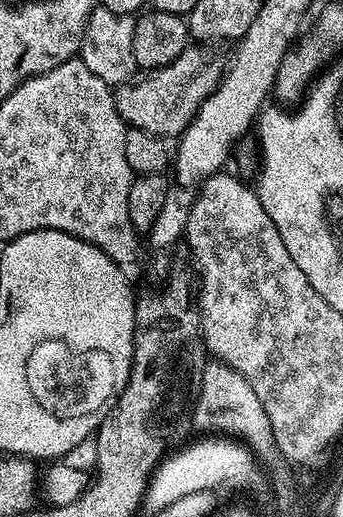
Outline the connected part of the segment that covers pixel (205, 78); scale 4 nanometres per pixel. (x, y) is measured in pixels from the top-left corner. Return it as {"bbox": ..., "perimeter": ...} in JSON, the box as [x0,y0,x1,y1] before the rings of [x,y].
{"bbox":[114,45,221,137],"perimeter":[[[189,45],[173,61],[152,71],[143,71],[114,88],[117,113],[128,127],[140,127],[151,135],[178,137],[193,121],[199,106],[213,93],[221,78],[221,67],[207,63],[202,46]]]}

